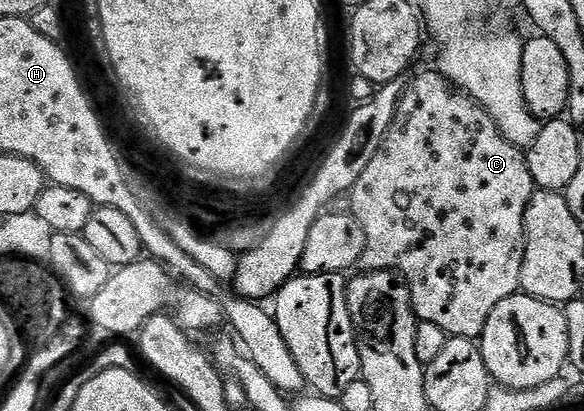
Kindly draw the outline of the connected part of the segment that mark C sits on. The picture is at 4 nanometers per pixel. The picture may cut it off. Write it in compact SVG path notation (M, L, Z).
M440 72L420 73L411 82L405 84L404 93L396 108L394 119L390 123L384 142L378 147L374 159L366 163L366 171L358 175L358 183L350 190L352 206L350 212L354 220L360 224L366 235L366 247L360 257L359 268L370 273L391 271L399 275L410 291L412 312L417 322L435 323L442 327L449 337L470 337L479 339L484 333L486 319L490 319L490 311L502 303L502 299L510 299L521 292L520 276L524 262L524 216L534 192L532 176L525 150L520 149L510 139L502 135L491 115L472 97L460 92L449 84Z

